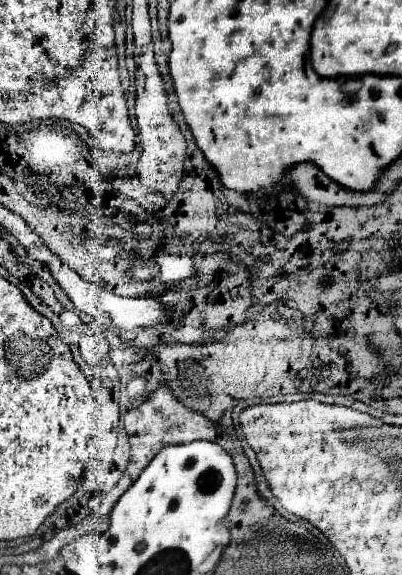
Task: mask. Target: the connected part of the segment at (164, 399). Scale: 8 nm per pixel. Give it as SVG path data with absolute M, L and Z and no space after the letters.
M169 387L155 389L139 407L127 411L123 425L125 425L125 431L129 435L129 443L131 443L131 459L129 459L129 467L127 467L129 479L133 479L131 475L135 471L145 469L145 465L155 457L155 453L161 447L193 443L197 439L205 439L205 441L217 439L217 431L215 431L211 419L207 419L205 415L191 411L183 403L179 403Z

